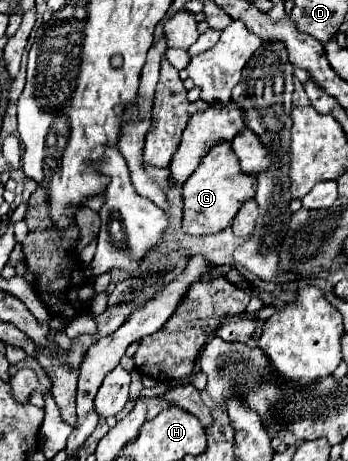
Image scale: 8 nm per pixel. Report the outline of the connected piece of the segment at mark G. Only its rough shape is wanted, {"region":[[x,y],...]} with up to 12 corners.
{"region":[[219,143],[183,183],[183,231],[229,227],[255,195],[231,145]]}

